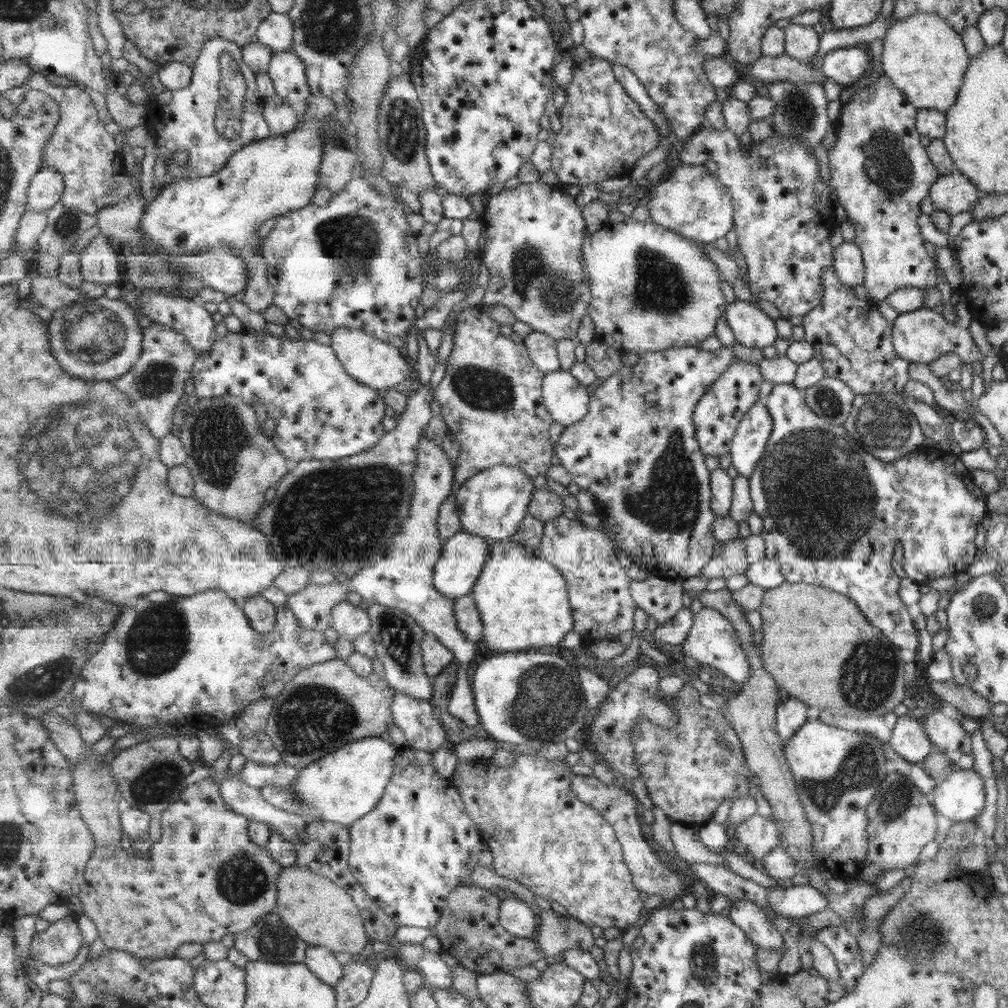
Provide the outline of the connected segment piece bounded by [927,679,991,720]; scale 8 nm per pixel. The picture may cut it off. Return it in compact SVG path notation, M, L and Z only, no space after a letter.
M927 679L927 687L933 695L939 696L943 704L954 706L961 715L977 720L989 714L991 703L981 698L967 686L955 685L950 681Z

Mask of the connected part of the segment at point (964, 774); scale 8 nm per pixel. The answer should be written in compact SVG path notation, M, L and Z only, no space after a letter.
M947 768L943 776L937 781L933 794L929 797L930 805L935 814L945 816L952 823L971 821L980 814L984 807L985 793L983 781L972 768L969 770Z

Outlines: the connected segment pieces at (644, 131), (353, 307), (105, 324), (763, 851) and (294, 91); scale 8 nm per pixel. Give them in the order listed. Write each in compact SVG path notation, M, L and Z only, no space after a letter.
M589 56L584 61L576 62L573 82L565 91L566 101L559 112L562 128L552 143L551 171L556 174L560 184L587 187L613 177L627 176L639 158L659 146L661 138L656 122L619 82L608 60Z
M359 177L349 181L349 184L341 193L336 193L329 206L312 203L303 209L283 215L279 220L279 224L275 226L275 230L271 230L269 238L265 240L262 247L262 255L268 270L268 279L275 289L274 305L283 311L291 323L296 326L305 326L313 332L324 332L331 336L337 329L345 326L367 331L385 342L391 341L392 338L399 338L399 336L411 341L413 324L416 320L415 314L417 314L417 306L421 303L421 296L423 296L423 282L426 281L425 264L427 257L419 254L417 234L411 230L411 226L407 222L408 213L409 210L405 203L395 202L390 196L383 196L383 194L375 192L367 180Z
M86 297L79 301L54 311L52 319L48 322L49 338L52 353L69 373L79 378L91 381L113 381L130 372L143 354L143 329L137 320L135 306L123 300L108 300L99 298L95 300Z
M752 814L734 828L728 827L731 836L745 845L747 856L760 859L777 846L779 832L776 824L767 818Z
M290 49L277 52L273 55L267 73L274 85L275 94L281 95L300 116L304 116L312 92L307 65L303 59Z

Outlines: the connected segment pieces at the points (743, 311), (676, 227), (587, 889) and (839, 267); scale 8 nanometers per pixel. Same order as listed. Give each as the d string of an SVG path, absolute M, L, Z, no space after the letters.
M735 299L727 306L723 317L733 338L743 346L762 349L773 345L778 337L774 319L751 303Z
M683 164L681 167L675 168L673 172L669 172L665 180L660 180L650 190L647 209L652 217L652 222L698 244L712 244L715 240L725 237L725 234L732 228L733 208L730 194L723 184L719 184L719 180L715 176L705 172L703 165Z
M534 753L516 755L515 764L511 766L499 766L492 757L490 758L474 758L467 760L457 765L456 771L453 774L451 782L458 788L462 794L462 798L466 803L470 817L478 826L484 841L487 844L487 849L493 856L491 868L499 875L511 880L515 880L523 884L528 890L534 894L538 894L548 902L557 902L562 905L575 920L579 920L585 926L596 926L601 929L606 928L629 928L632 925L637 925L642 922L645 916L645 906L639 897L641 891L635 886L634 878L632 877L630 868L627 866L626 858L622 844L618 841L618 835L615 832L614 826L594 807L583 802L581 798L573 791L573 778L575 774L569 769L571 767L572 758L556 758L555 760L547 760L542 756L536 756Z
M843 242L832 249L832 266L839 282L853 287L862 284L863 263L859 248L849 242Z

